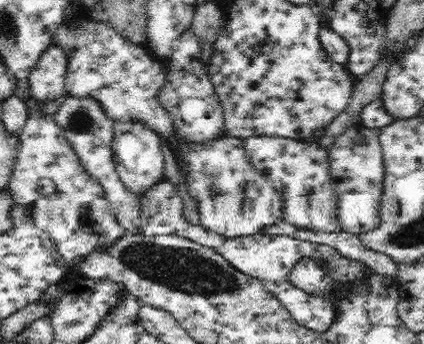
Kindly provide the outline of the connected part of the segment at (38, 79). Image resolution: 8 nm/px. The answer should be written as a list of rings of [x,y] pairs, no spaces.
[[[50,45],[43,52],[26,82],[30,86],[33,102],[48,104],[60,100],[66,94],[67,62],[68,57],[60,47]]]

